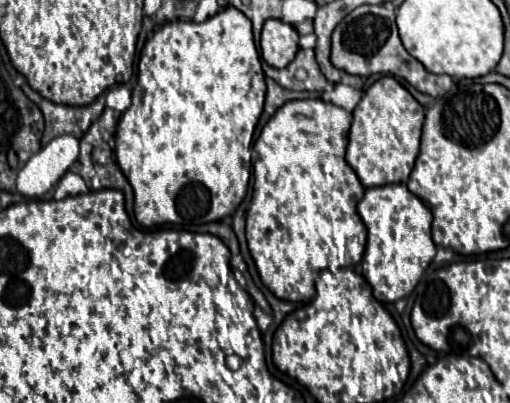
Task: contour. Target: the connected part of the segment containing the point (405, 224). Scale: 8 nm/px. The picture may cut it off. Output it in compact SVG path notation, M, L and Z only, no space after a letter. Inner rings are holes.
M385 184L367 188L357 204L357 212L369 234L361 274L371 284L375 298L389 304L409 296L437 250L431 240L431 210L405 184Z

